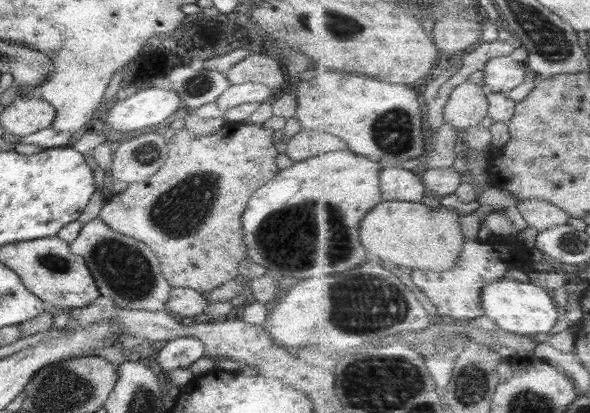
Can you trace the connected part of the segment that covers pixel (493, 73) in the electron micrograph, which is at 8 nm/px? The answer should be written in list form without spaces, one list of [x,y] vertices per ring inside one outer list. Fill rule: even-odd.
[[[508,56],[492,59],[482,71],[483,85],[490,91],[503,94],[529,80],[532,75],[525,61],[515,61]]]

